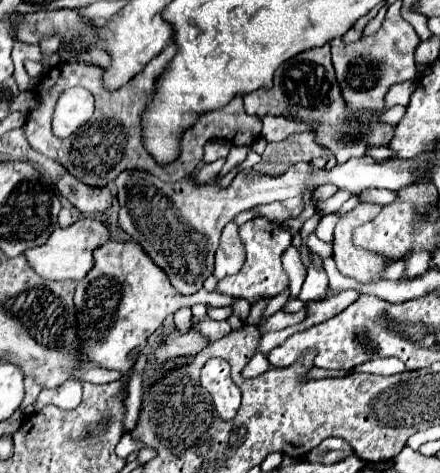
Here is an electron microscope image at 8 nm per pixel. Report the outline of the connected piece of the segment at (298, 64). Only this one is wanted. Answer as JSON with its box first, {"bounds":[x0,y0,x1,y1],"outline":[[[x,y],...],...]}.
{"bounds":[245,44,395,164],"outline":[[[329,44],[323,48],[313,48],[309,52],[301,52],[279,66],[273,78],[273,88],[265,92],[251,92],[245,100],[245,112],[263,118],[265,114],[271,116],[285,116],[285,118],[299,118],[303,122],[315,122],[313,134],[315,142],[329,150],[335,156],[337,164],[347,162],[349,158],[363,158],[367,156],[369,146],[389,146],[395,136],[395,126],[379,122],[379,116],[361,110],[347,110],[345,100],[341,96],[339,84],[335,80],[335,70],[331,64]]]}

